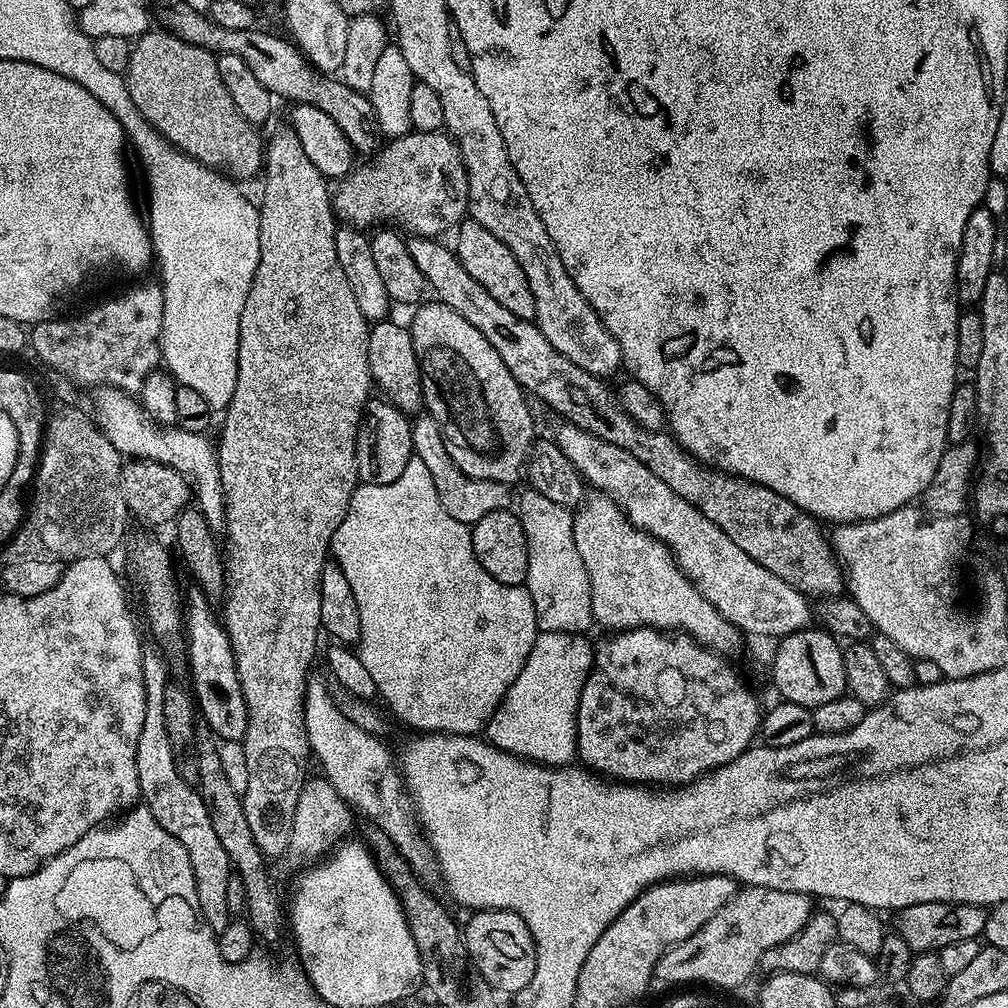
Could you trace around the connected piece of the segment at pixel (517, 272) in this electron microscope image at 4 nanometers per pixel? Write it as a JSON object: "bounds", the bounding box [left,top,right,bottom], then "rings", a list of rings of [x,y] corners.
{"bounds":[454,218,535,321],"rings":[[[471,218],[461,220],[454,235],[454,251],[466,274],[470,274],[470,278],[474,278],[474,282],[478,282],[478,286],[482,286],[486,294],[490,294],[490,298],[506,306],[510,314],[518,314],[518,318],[535,321],[534,294],[530,294],[530,282],[526,274],[522,274],[522,266],[518,266],[518,258],[514,258],[510,246],[506,246],[506,242],[498,242],[498,238],[494,238],[494,234],[486,230],[486,226]]]}

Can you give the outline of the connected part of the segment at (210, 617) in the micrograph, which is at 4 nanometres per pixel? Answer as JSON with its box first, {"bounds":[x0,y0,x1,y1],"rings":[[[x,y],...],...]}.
{"bounds":[183,586,248,741],"rings":[[[196,586],[186,592],[183,605],[183,635],[188,636],[188,668],[192,671],[190,691],[196,697],[196,706],[203,723],[221,741],[243,741],[248,725],[246,702],[242,698],[242,686],[238,682],[238,670],[234,662],[234,650],[221,617],[212,613],[213,601]]]}

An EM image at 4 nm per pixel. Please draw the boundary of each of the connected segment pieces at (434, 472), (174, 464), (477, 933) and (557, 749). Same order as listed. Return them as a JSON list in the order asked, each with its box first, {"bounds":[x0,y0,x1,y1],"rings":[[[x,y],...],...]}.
[{"bounds":[412,414,514,526],"rings":[[[420,414],[412,420],[412,451],[415,456],[422,458],[426,470],[430,470],[430,478],[434,478],[434,490],[438,490],[438,498],[442,506],[446,506],[446,514],[450,514],[450,518],[458,518],[458,522],[471,526],[486,518],[486,514],[505,511],[513,503],[514,496],[508,493],[511,492],[509,485],[470,478],[458,470],[454,458],[450,458],[446,450],[444,435],[434,417]]]},{"bounds":[94,387,226,534],"rings":[[[101,387],[96,396],[96,412],[94,419],[105,438],[118,450],[121,457],[137,460],[153,460],[164,464],[167,468],[178,470],[186,478],[195,507],[205,516],[210,530],[220,534],[226,528],[226,498],[222,490],[222,474],[220,473],[220,457],[217,449],[207,439],[207,435],[199,432],[187,432],[179,426],[161,426],[154,423],[140,406],[139,399],[120,388]]]},{"bounds":[462,908,536,993],"rings":[[[486,908],[471,913],[468,925],[463,925],[462,933],[468,956],[474,966],[481,972],[485,982],[497,993],[521,992],[534,978],[536,965],[536,943],[528,929],[528,923],[518,914],[507,912],[501,908]]]},{"bounds":[488,632,594,766],"rings":[[[540,632],[537,635],[526,666],[522,666],[504,701],[488,719],[488,743],[541,766],[568,766],[577,759],[578,702],[594,655],[593,641],[588,638],[578,632]]]}]

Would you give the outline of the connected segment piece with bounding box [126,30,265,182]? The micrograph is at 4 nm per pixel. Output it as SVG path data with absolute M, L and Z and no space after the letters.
M149 30L135 37L126 73L130 98L134 98L134 106L138 106L142 118L157 128L178 151L193 156L210 168L223 170L233 181L245 182L251 176L259 177L264 166L265 141L256 133L259 132L257 125L238 114L238 106L234 106L226 82L222 82L222 74L218 74L216 56L207 48L194 46L172 32L156 31Z

